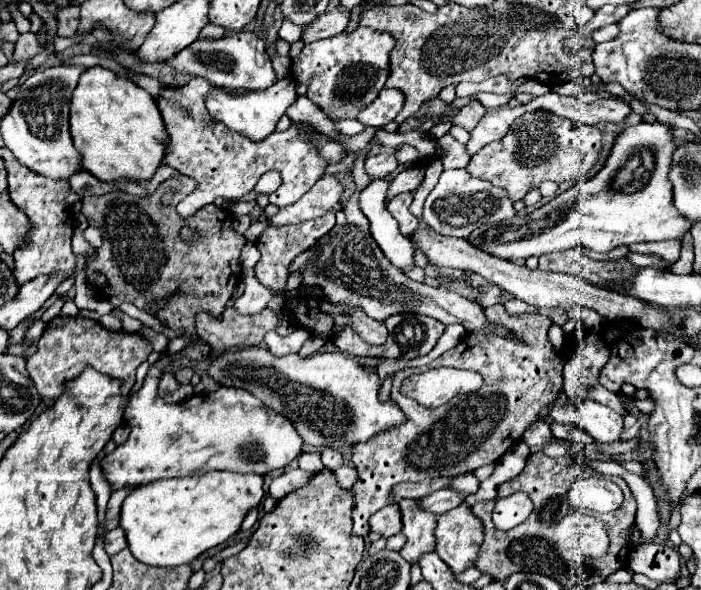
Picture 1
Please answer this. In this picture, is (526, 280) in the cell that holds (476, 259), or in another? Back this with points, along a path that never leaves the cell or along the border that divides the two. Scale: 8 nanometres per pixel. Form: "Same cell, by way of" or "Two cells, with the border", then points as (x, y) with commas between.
Same cell, by way of (489, 263)

